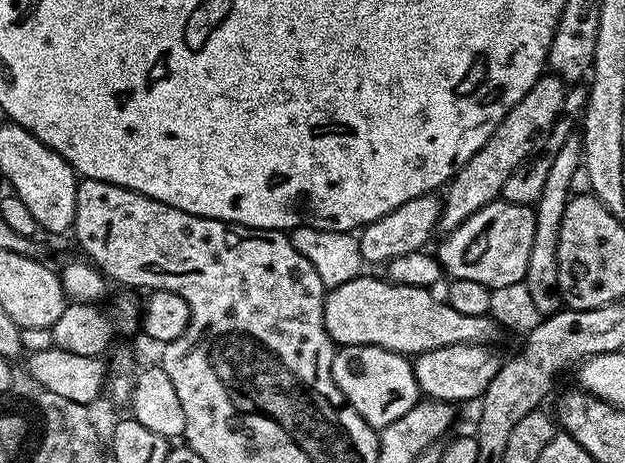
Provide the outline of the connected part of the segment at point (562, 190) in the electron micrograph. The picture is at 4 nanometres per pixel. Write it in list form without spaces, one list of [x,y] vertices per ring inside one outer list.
[[[568,133],[554,151],[550,173],[547,174],[546,183],[542,193],[534,205],[536,214],[535,235],[531,246],[531,255],[528,258],[525,271],[524,284],[542,317],[553,315],[560,311],[563,301],[558,286],[558,240],[559,226],[562,224],[563,212],[569,201],[573,180],[580,173],[582,167],[582,140],[580,133]]]

